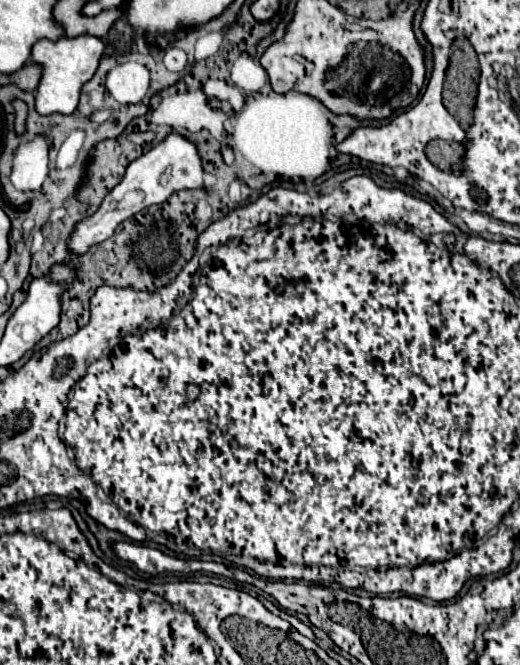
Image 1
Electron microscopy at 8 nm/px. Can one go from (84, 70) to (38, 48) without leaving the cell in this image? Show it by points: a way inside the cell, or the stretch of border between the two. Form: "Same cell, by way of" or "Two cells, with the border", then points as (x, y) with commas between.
Same cell, by way of (61, 60)

